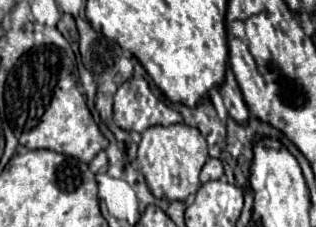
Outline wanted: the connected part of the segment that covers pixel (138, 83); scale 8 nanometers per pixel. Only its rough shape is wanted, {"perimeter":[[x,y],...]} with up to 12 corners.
{"perimeter":[[131,77],[115,93],[115,123],[125,131],[183,123]]}

